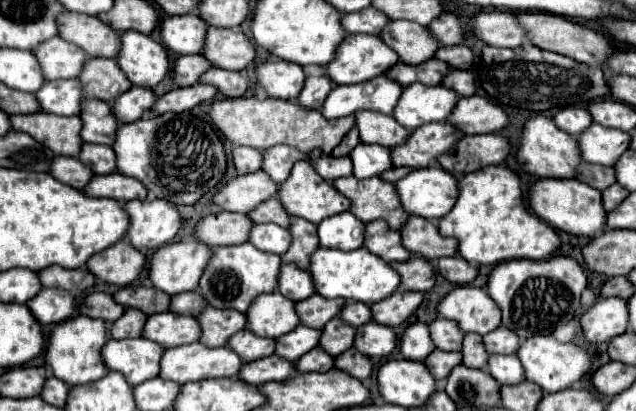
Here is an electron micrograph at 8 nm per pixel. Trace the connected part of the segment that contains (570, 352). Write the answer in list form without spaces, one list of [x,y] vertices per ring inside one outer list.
[[[538,335],[538,337],[526,339],[520,345],[516,355],[524,365],[526,379],[540,385],[546,393],[554,393],[554,391],[562,391],[562,389],[572,387],[592,367],[592,357],[588,355],[586,349],[582,349],[580,345],[574,345],[574,343],[560,343],[552,335]]]

